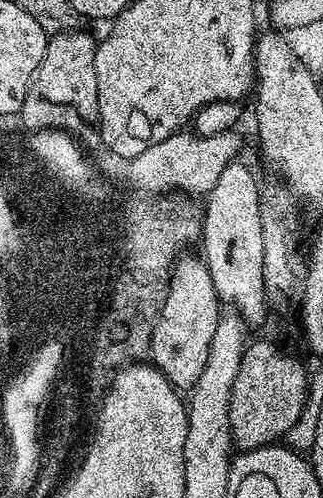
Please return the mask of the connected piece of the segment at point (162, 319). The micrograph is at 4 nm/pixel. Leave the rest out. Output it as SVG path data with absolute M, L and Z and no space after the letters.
M200 256L180 258L159 315L152 322L148 356L179 391L192 391L207 367L207 351L223 312L223 302L211 283L211 271Z

